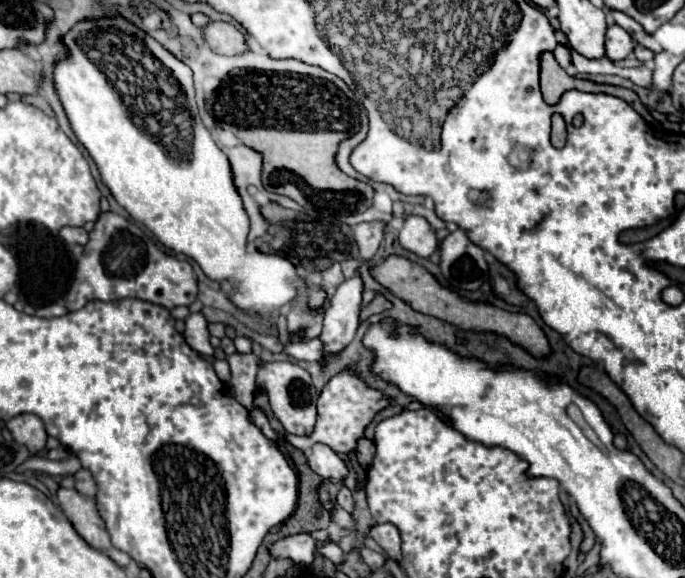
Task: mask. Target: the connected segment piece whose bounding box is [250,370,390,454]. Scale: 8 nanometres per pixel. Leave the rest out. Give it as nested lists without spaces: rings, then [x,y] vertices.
[[[344,370],[342,374],[334,376],[334,378],[326,384],[326,388],[322,390],[322,394],[320,394],[320,398],[318,398],[318,418],[316,418],[316,426],[314,426],[314,432],[312,432],[310,436],[294,436],[294,434],[288,434],[288,432],[284,432],[284,434],[276,432],[276,430],[268,424],[268,418],[262,416],[258,408],[254,408],[254,410],[250,412],[250,418],[252,418],[252,422],[264,432],[264,436],[270,438],[270,440],[274,440],[274,442],[276,442],[276,440],[284,440],[284,442],[292,444],[294,448],[300,448],[302,452],[308,452],[308,450],[312,448],[312,444],[322,442],[322,444],[330,446],[334,452],[344,452],[344,454],[348,454],[348,452],[352,452],[352,450],[356,448],[356,442],[358,442],[358,438],[362,438],[364,428],[366,428],[366,426],[372,422],[372,418],[374,418],[382,408],[386,408],[386,406],[390,406],[390,404],[388,404],[388,400],[382,396],[382,392],[368,388],[356,374]]]

